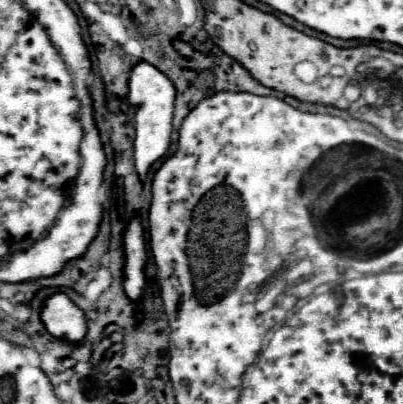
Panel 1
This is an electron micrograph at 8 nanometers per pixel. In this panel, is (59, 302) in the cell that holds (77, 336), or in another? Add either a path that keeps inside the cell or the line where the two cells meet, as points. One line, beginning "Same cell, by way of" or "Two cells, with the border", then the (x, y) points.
Same cell, by way of (64, 319)

